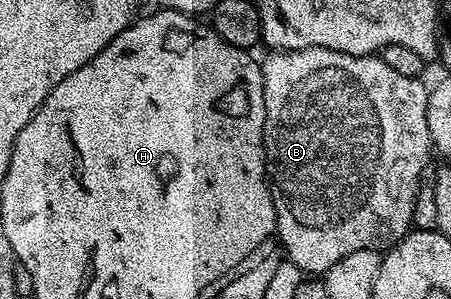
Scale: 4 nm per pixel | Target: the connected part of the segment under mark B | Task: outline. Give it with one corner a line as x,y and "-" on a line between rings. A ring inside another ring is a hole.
303,48
302,50
294,50
286,52
283,50
272,50
267,53
268,57
263,57
262,67
264,70
264,158
266,161
266,179
272,190
272,201
274,202
274,210
276,211
276,234
280,237
282,252
287,259
294,262
294,266
298,266
301,273
304,274
323,274
330,270
330,266
334,266
334,262
342,262
342,258
346,258
346,254
354,254
354,250
374,250
383,253
385,250
392,248
401,238
408,235
413,227
412,215
414,214
414,198
416,191
420,189
420,175
422,170
429,167
430,160
428,155
433,155
432,135
430,134
430,126
426,118
426,110
428,109
429,89
424,88
424,80
415,76
407,76
406,74
398,74
391,66
386,66
386,62
381,60
379,55
370,56
351,56
350,54
342,54
338,50
326,50
325,48

